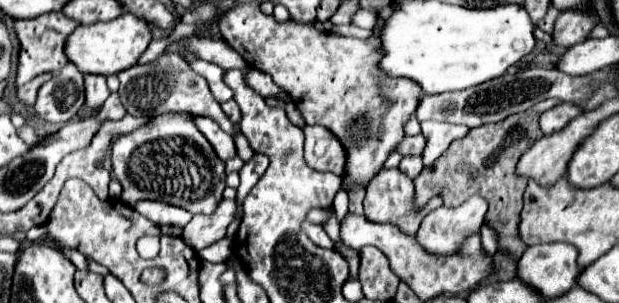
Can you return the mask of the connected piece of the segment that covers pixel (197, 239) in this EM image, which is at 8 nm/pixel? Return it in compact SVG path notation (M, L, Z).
M224 199L214 215L194 215L192 221L184 227L182 239L194 251L200 251L226 235L226 229L234 221L234 215L236 215L236 203Z

